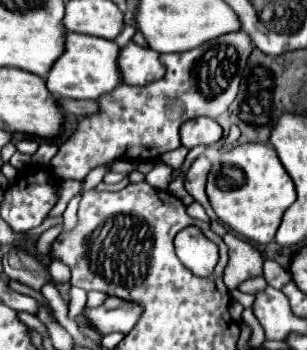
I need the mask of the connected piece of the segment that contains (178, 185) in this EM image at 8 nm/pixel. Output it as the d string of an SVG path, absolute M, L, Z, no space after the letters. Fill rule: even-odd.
M176 176L172 182L170 182L170 186L168 186L168 192L172 194L172 196L176 196L176 198L180 198L186 206L190 206L192 202L194 202L194 198L186 192L186 188L184 188L184 176Z

